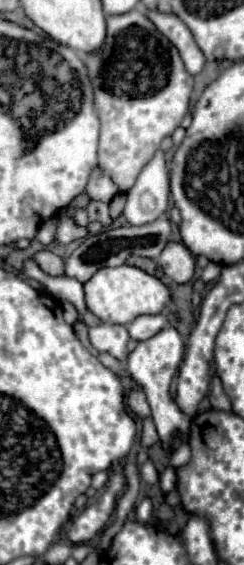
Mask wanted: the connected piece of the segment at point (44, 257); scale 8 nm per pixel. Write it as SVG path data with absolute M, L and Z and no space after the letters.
M47 250L37 252L37 264L49 276L63 276L63 272L65 272L63 260L59 256L55 256L53 252L47 252Z

